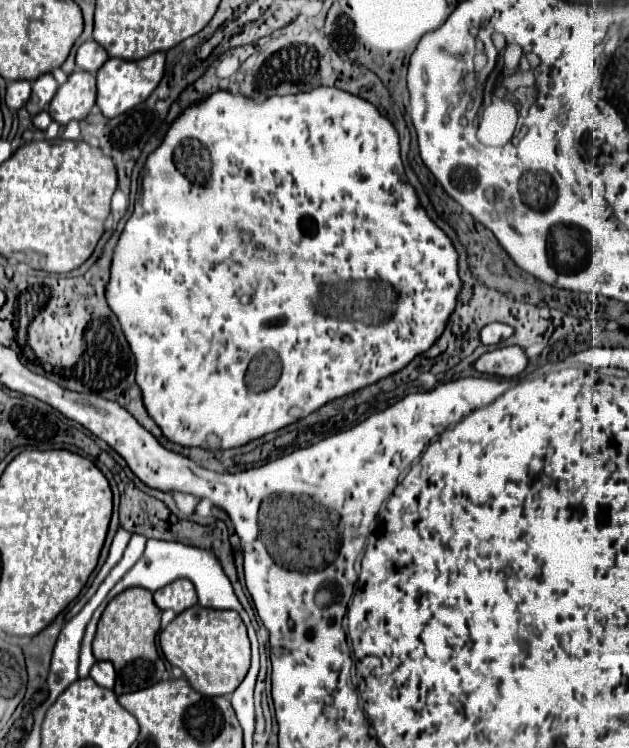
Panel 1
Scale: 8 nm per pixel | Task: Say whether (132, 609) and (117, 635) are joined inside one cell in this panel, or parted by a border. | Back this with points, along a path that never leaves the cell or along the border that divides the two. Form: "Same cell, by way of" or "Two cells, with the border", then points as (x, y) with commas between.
Same cell, by way of (122, 617)

